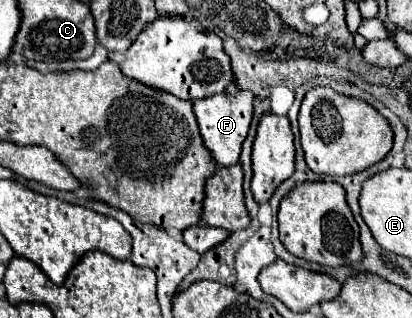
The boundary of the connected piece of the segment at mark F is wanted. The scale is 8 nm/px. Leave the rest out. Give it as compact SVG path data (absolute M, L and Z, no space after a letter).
M239 91L237 95L211 95L205 99L197 99L193 101L193 113L197 117L197 125L199 125L199 133L203 139L203 145L209 149L213 161L217 165L229 167L235 165L239 161L239 153L241 153L241 145L247 137L249 125L251 125L251 117L253 117L253 95Z

